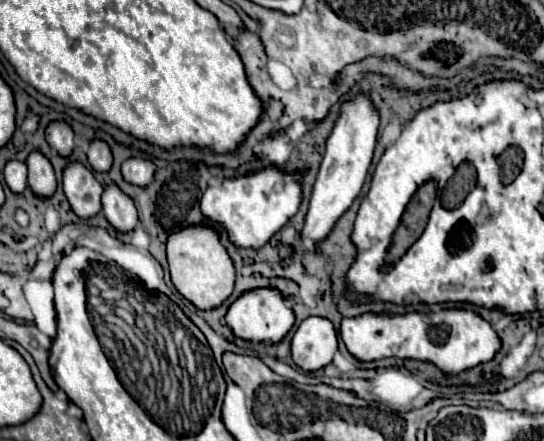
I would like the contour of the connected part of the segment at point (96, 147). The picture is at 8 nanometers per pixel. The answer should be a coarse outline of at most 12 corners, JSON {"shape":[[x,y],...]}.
{"shape":[[93,139],[87,159],[95,171],[109,171],[113,163],[111,147]]}

